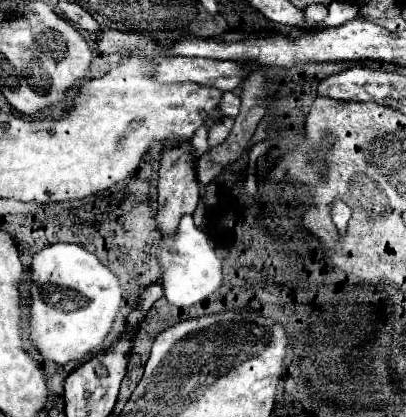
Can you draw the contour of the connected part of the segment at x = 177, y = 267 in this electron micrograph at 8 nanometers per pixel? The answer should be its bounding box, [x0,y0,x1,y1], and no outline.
[157,216,223,308]

